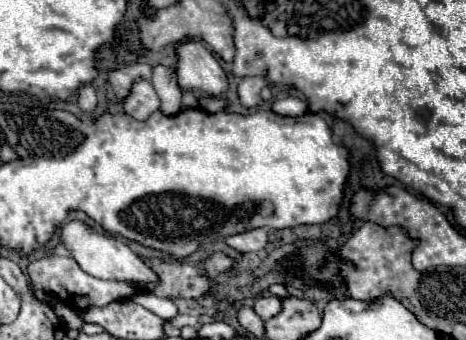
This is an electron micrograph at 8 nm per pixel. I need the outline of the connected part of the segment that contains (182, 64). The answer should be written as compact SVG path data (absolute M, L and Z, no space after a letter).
M182 39L176 47L176 73L184 89L200 89L206 95L222 95L228 89L218 59L198 41Z

